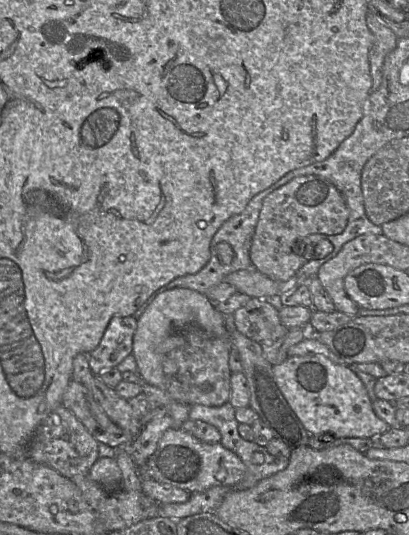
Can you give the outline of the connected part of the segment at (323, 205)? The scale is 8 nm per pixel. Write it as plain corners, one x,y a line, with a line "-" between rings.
316,175
293,178
263,200
250,248
252,266
282,285
290,283
304,263
304,259
293,252
293,245
311,234
342,233
348,217
344,197
330,181

